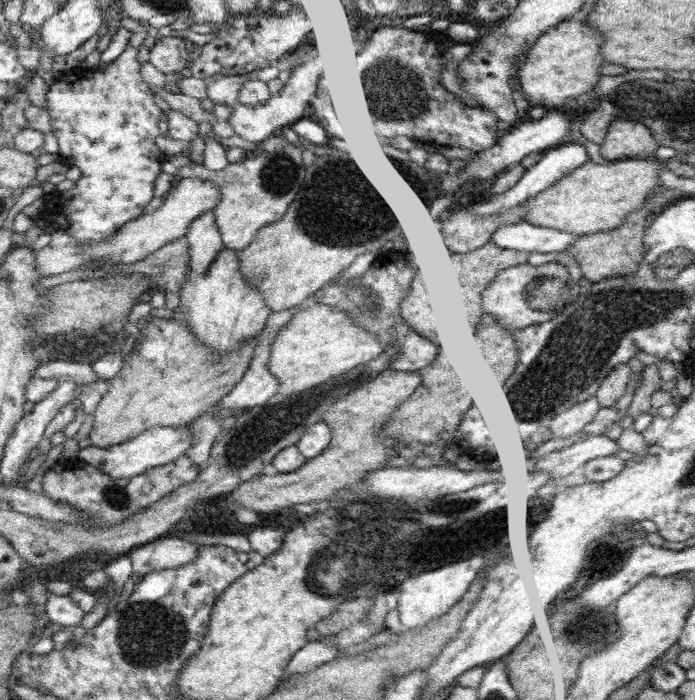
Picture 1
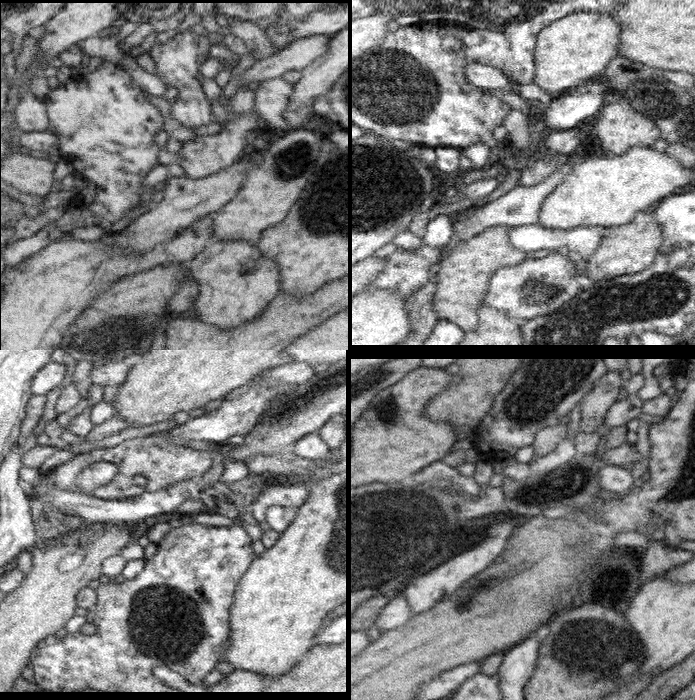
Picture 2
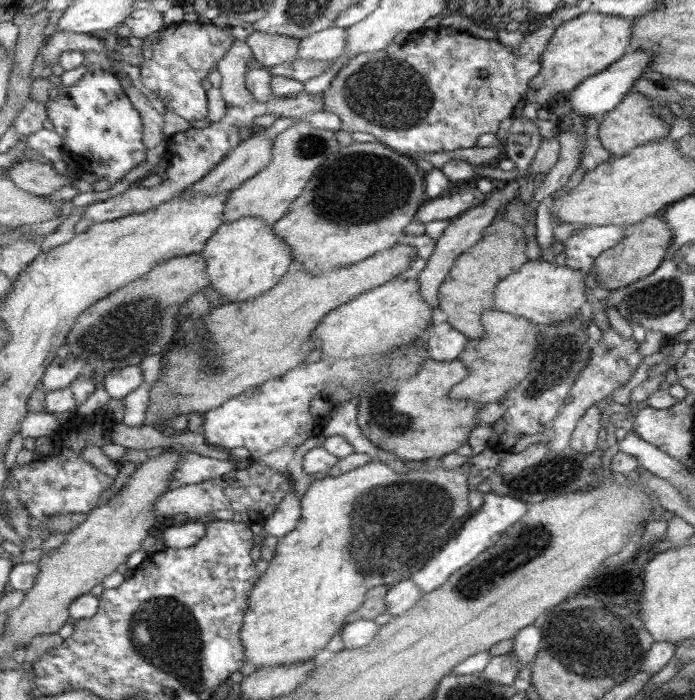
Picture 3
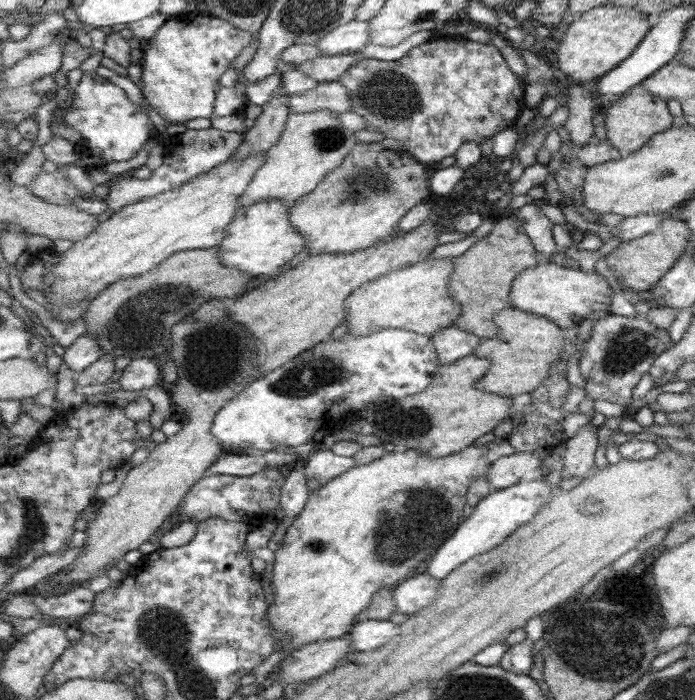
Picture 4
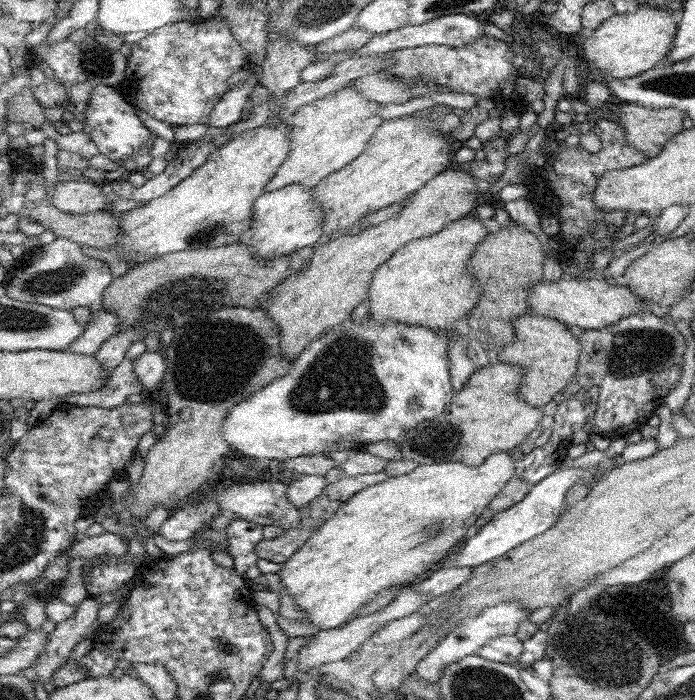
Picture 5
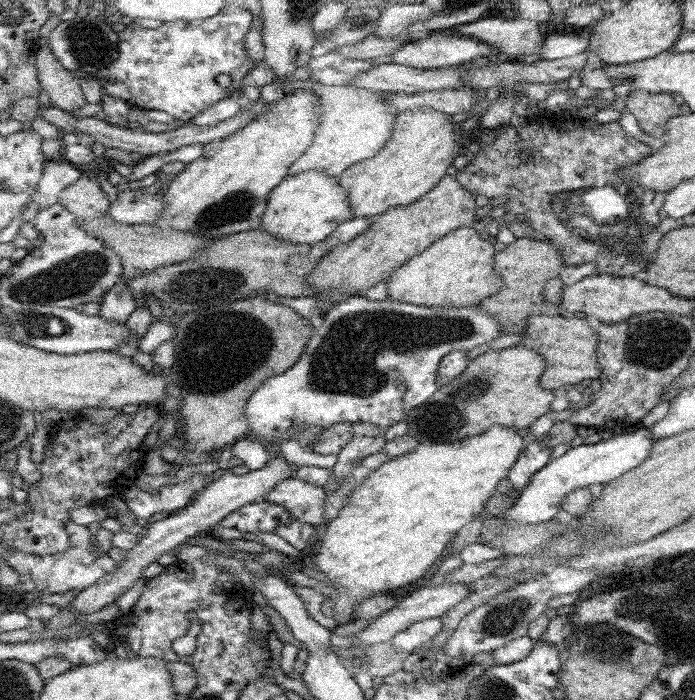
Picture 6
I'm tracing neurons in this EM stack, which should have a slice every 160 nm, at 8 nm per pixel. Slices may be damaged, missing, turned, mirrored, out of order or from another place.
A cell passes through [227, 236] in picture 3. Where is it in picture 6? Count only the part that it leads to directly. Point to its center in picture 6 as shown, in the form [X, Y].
[306, 208]

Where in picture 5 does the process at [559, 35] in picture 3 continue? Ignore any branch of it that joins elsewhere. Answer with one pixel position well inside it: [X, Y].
[633, 44]

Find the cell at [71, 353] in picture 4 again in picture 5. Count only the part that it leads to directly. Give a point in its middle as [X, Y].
[104, 325]

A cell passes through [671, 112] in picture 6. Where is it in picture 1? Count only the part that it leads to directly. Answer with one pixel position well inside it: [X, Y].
[628, 140]

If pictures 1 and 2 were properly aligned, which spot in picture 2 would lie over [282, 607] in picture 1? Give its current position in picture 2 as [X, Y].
[290, 592]

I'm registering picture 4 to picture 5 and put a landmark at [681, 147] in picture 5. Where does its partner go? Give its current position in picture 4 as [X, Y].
[673, 137]

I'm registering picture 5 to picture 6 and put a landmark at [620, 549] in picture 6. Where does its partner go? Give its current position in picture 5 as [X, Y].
[618, 560]

